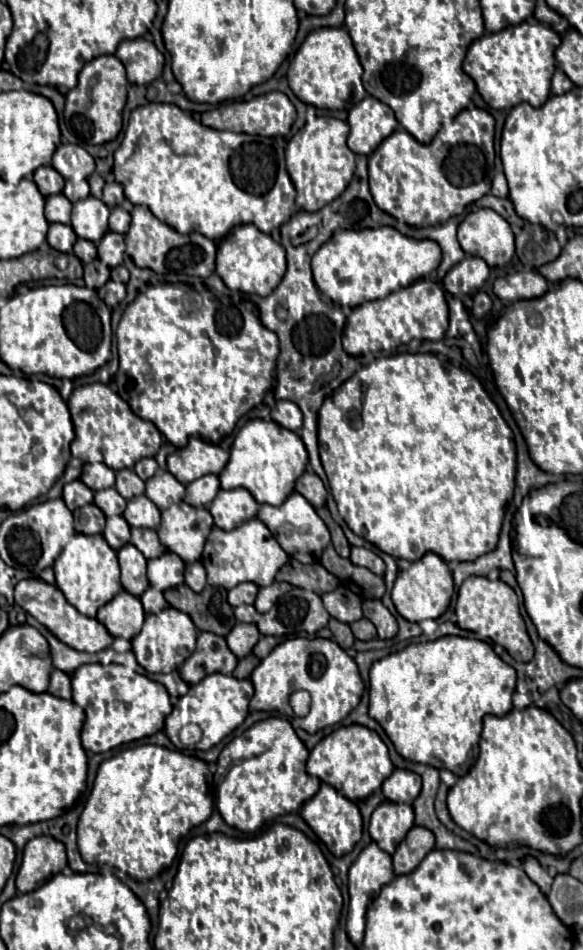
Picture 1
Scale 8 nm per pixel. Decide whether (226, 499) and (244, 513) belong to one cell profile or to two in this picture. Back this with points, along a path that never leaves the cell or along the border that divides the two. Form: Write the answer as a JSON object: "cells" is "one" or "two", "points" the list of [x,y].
{"cells":"one","points":[[239,512]]}

